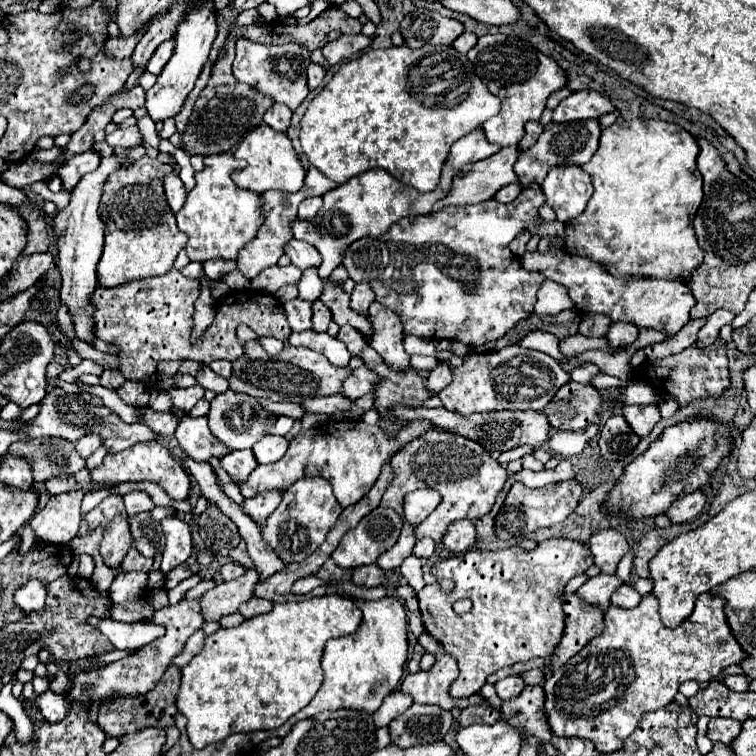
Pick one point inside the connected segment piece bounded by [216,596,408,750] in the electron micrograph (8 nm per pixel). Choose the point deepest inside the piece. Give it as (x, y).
(360, 670)

